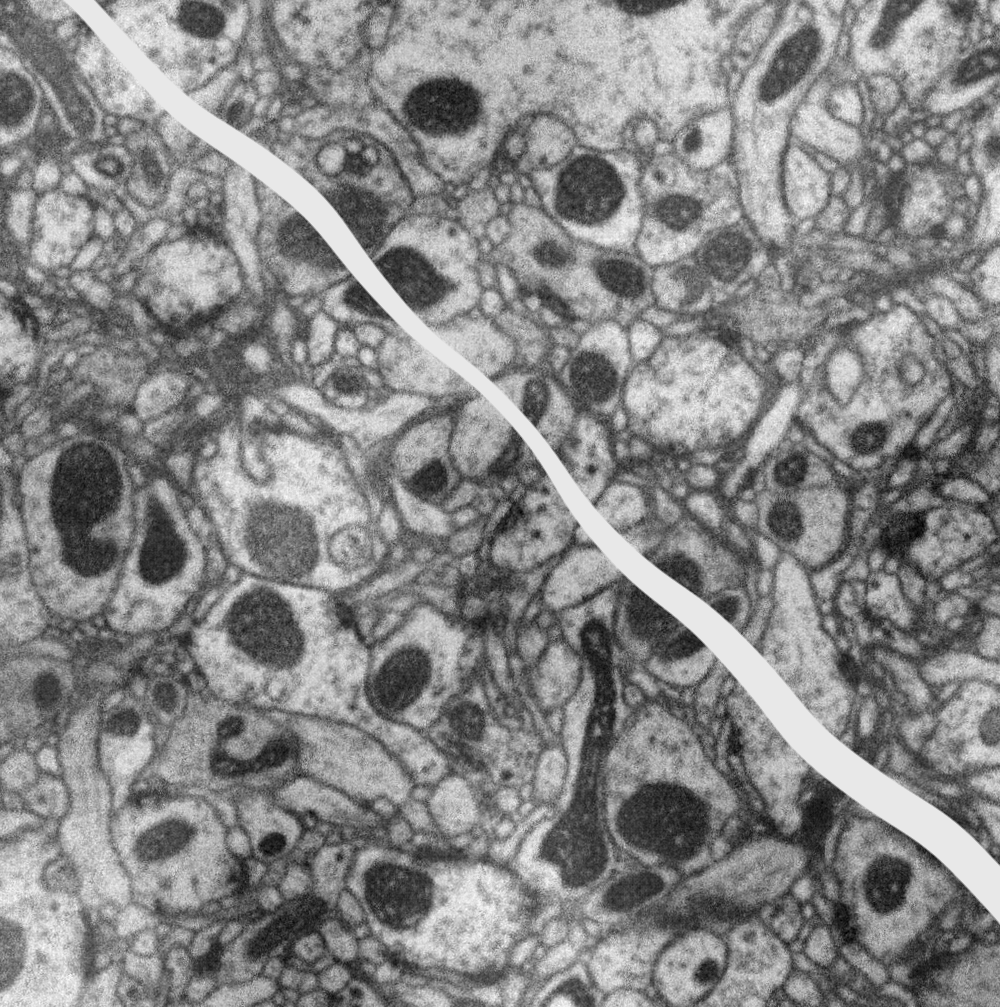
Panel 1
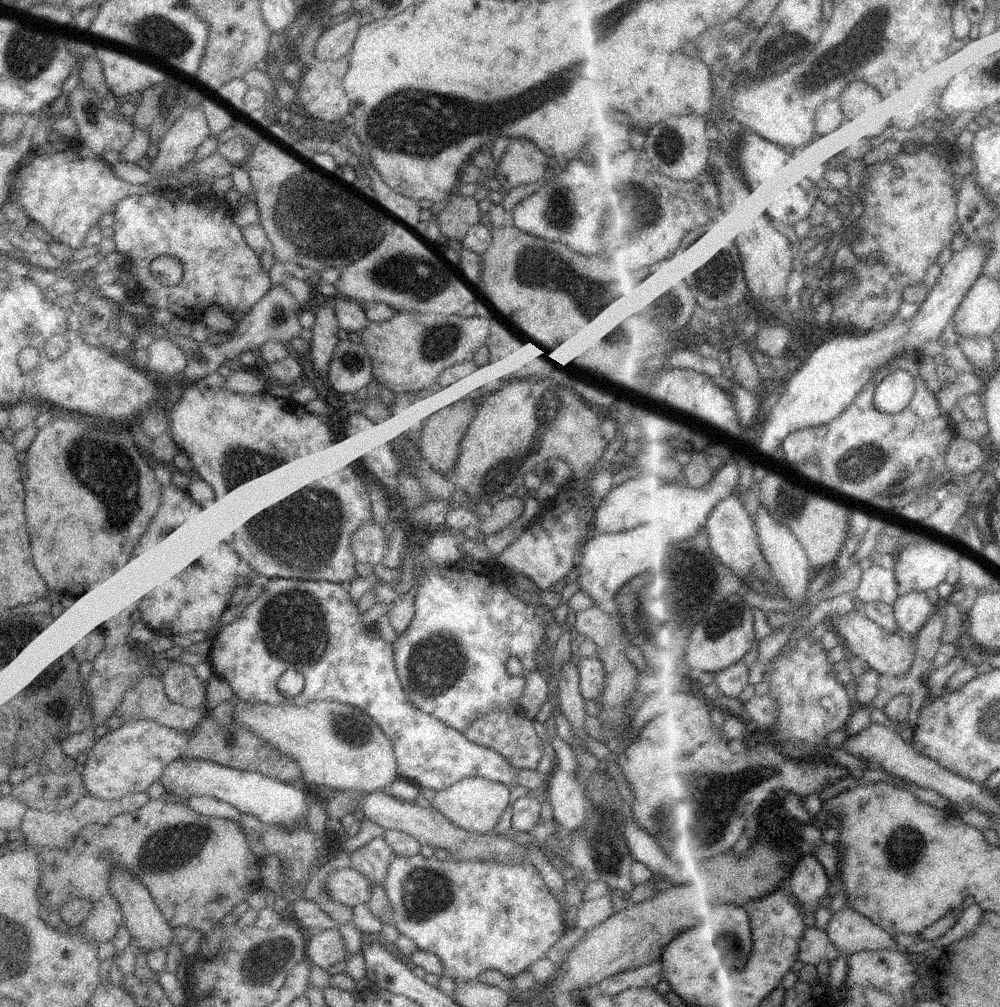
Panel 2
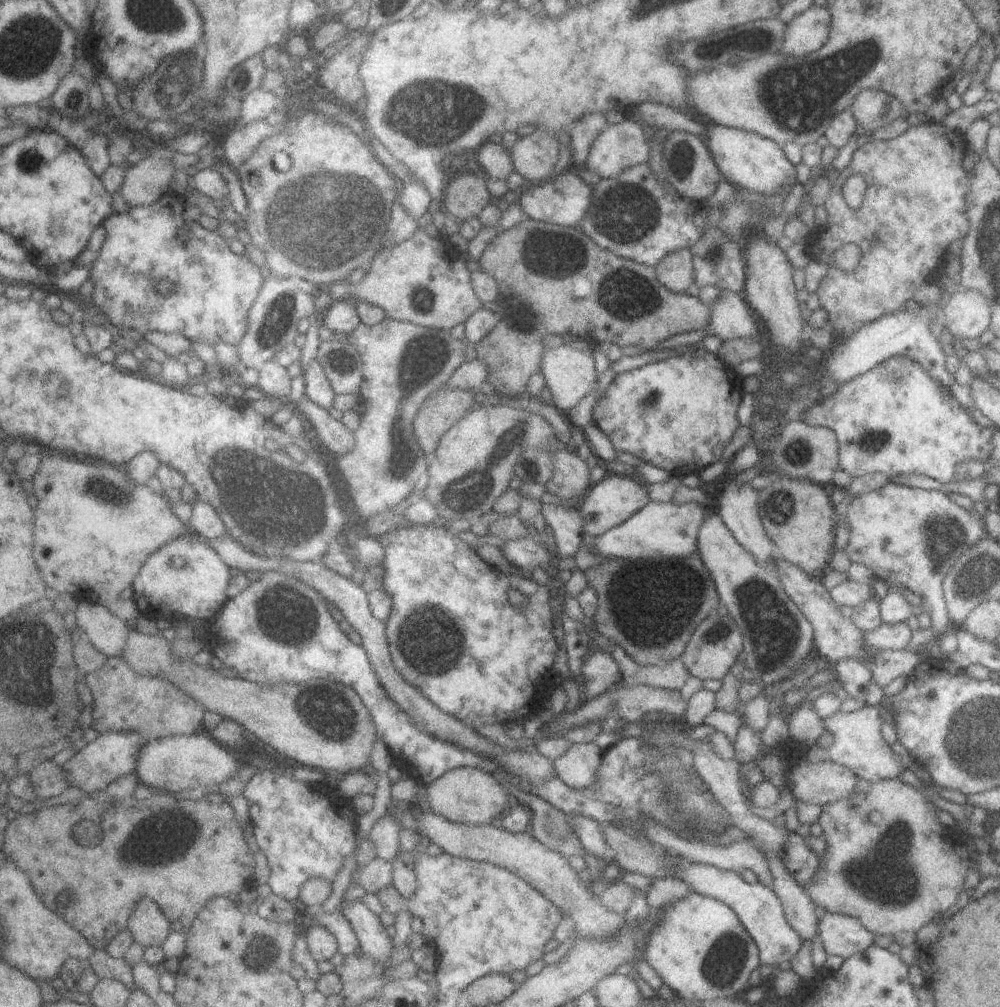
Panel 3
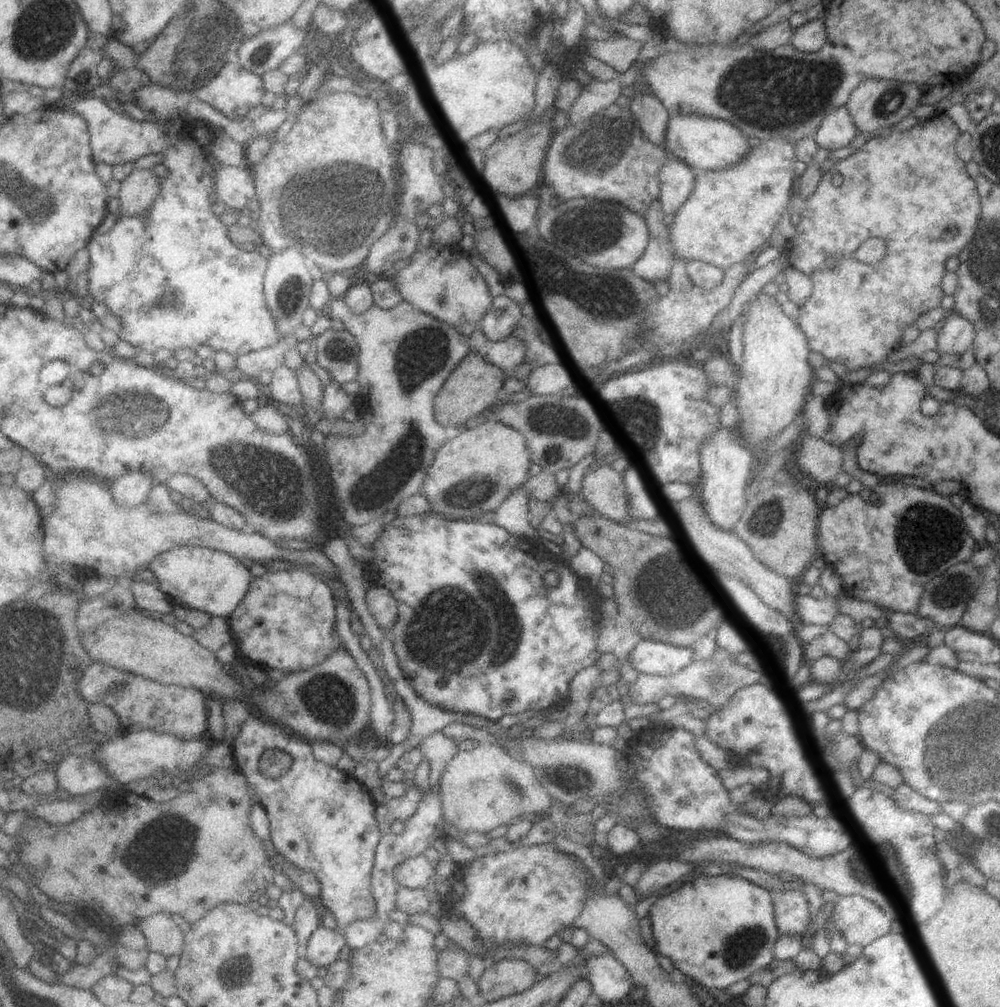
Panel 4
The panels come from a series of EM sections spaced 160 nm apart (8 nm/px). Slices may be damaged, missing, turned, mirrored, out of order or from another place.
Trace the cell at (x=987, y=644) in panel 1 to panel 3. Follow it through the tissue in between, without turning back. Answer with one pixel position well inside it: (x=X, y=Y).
(x=984, y=621)

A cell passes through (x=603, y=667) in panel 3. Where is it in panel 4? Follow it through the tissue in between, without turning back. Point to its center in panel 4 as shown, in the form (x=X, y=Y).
(x=654, y=657)

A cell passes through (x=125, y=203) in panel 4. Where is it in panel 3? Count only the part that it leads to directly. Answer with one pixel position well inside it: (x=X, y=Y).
(x=148, y=182)

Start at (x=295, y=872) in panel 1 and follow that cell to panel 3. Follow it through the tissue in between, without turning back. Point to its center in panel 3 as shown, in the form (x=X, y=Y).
(x=377, y=875)

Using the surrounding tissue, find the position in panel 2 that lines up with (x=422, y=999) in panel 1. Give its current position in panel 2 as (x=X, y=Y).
(x=440, y=996)

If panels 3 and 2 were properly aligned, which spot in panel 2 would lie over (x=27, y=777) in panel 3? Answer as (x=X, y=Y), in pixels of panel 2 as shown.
(x=34, y=790)

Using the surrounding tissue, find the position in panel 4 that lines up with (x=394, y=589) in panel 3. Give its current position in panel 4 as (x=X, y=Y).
(x=406, y=582)

